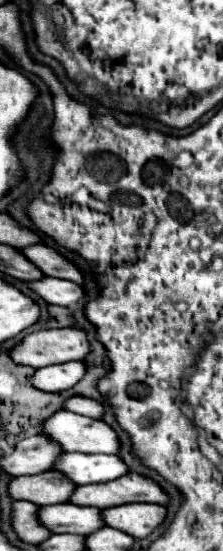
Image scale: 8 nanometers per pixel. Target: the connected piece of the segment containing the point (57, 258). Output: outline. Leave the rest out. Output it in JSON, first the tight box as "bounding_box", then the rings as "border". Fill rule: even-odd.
{"bounding_box":[21,244,85,284],"border":[[[37,244],[37,246],[25,248],[21,252],[25,256],[29,256],[29,260],[33,260],[33,264],[37,264],[37,268],[41,268],[47,276],[65,278],[65,280],[71,280],[71,282],[77,282],[77,284],[85,282],[85,274],[81,272],[81,268],[75,266],[75,262],[61,256],[55,248]]]}

